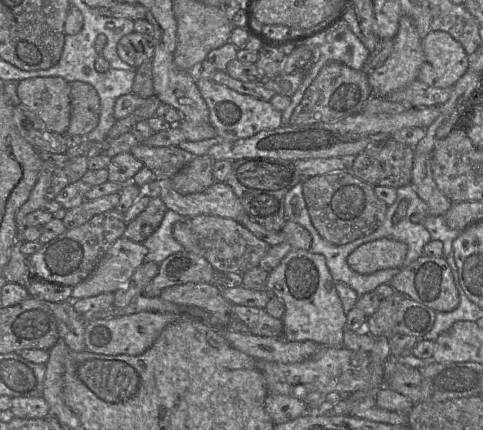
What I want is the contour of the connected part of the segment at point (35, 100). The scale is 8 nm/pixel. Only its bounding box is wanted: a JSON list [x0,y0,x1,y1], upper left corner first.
[16,77,70,134]

